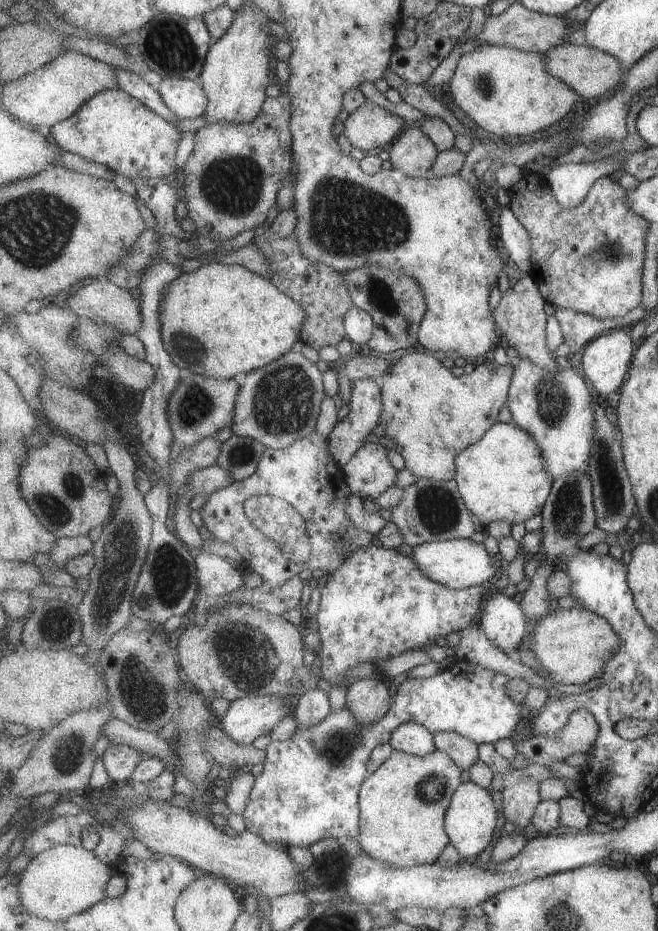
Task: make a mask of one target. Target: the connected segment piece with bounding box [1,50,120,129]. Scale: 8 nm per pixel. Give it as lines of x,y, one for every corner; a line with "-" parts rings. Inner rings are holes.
67,51
36,71
9,83
3,88
2,108
13,117
37,129
48,126
49,129
65,119
71,118
88,100
107,89
120,87
116,67
94,59
89,55

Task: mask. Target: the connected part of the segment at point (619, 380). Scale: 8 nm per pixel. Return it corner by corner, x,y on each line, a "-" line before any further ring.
615,329
602,334
582,349
584,376
602,396
621,391
636,351
629,332

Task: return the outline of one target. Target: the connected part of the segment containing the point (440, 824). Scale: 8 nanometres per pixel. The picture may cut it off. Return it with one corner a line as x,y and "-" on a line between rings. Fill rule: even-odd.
437,749
435,753
423,756
393,751
390,757
367,777
360,790
360,835
357,840
364,852
385,863
393,863
398,868
437,863
443,849
451,843
444,824
456,788
463,784
461,771
462,768
444,750

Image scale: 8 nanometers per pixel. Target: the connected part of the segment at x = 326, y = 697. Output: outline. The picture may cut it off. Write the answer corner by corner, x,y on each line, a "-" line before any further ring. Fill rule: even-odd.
311,689
299,697
294,710
299,727
314,727
332,713
330,695
323,690

